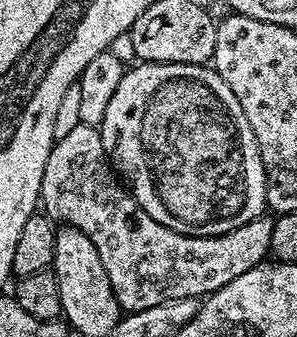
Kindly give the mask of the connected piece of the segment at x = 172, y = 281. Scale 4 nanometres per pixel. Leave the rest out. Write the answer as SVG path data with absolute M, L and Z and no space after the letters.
M79 124L53 144L42 171L40 201L53 222L72 225L98 247L98 259L106 267L110 287L124 313L146 311L146 307L165 305L170 300L203 299L226 287L230 279L246 275L250 267L269 256L275 225L271 216L261 215L217 237L187 237L162 227L142 211L118 180L102 147L99 128L94 125Z

